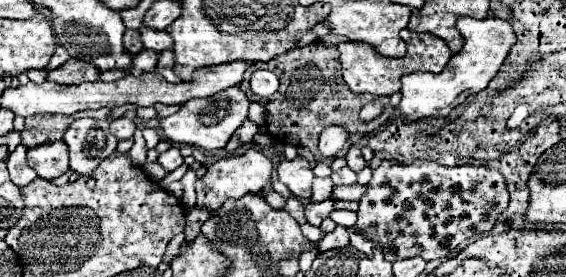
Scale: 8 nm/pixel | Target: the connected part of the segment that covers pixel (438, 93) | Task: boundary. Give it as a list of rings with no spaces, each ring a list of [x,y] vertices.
[[[459,17],[457,29],[465,37],[465,45],[457,55],[451,57],[451,61],[441,73],[435,75],[435,73],[421,71],[421,73],[403,75],[401,79],[403,99],[399,103],[399,111],[409,121],[417,121],[433,115],[447,115],[455,105],[463,103],[469,95],[483,91],[489,85],[489,81],[497,75],[501,63],[505,61],[505,57],[509,55],[511,47],[517,41],[513,25],[497,17],[489,17],[483,21],[475,21],[471,17]]]

